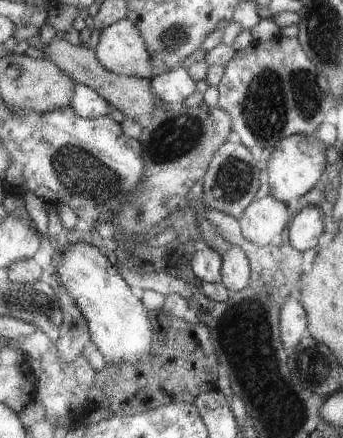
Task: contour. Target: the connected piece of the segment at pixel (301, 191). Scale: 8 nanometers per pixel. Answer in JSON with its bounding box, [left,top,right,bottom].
[267,134,327,204]

